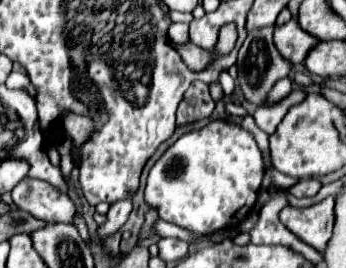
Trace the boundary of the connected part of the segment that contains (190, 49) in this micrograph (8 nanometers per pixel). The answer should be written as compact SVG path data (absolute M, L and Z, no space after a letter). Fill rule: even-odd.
M188 42L188 44L184 44L184 46L176 46L176 44L172 44L172 46L180 52L184 64L186 64L190 70L204 70L204 68L208 66L208 62L212 60L212 54L210 54L210 52L202 50L200 46L196 46L196 44L192 44L192 42Z

